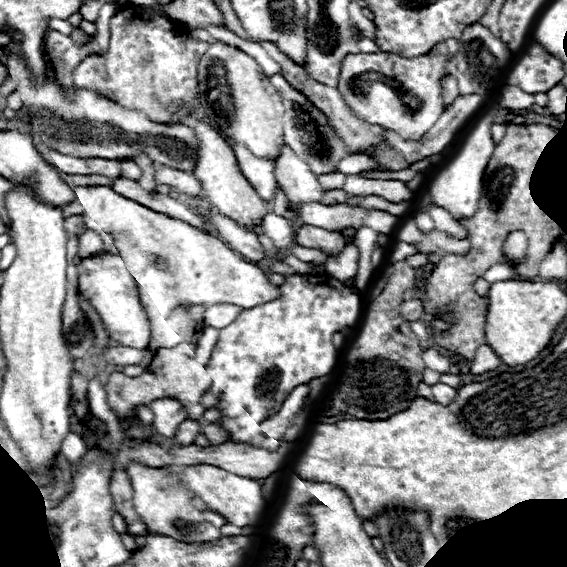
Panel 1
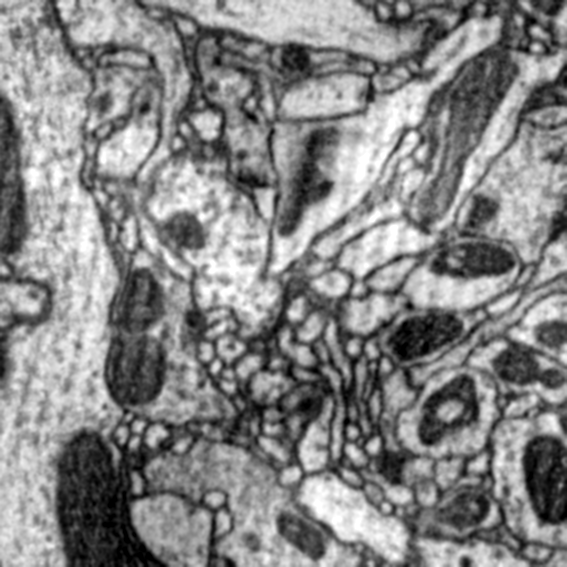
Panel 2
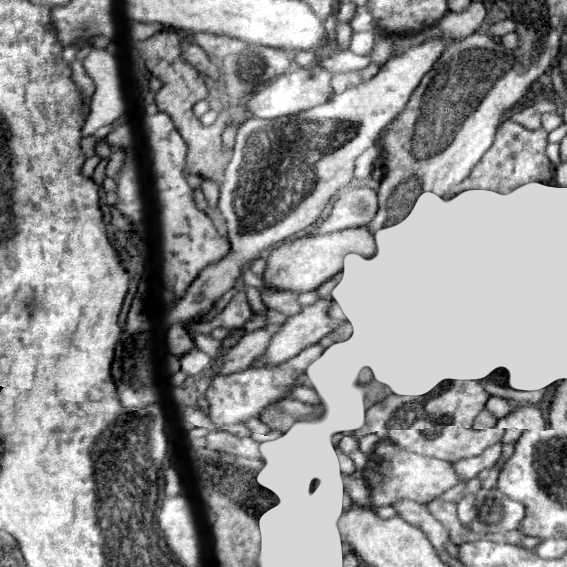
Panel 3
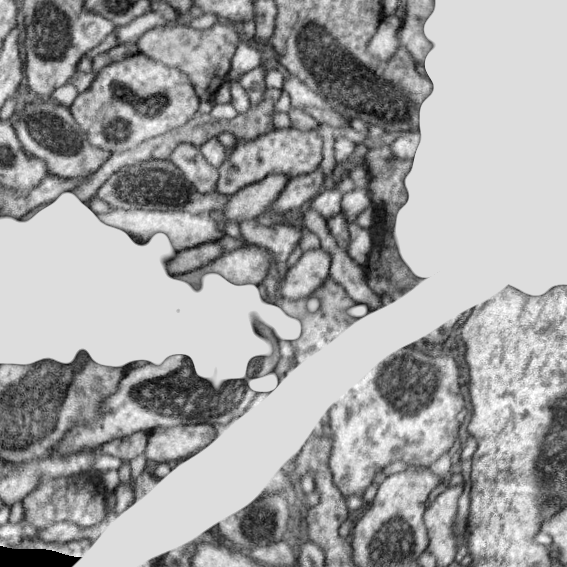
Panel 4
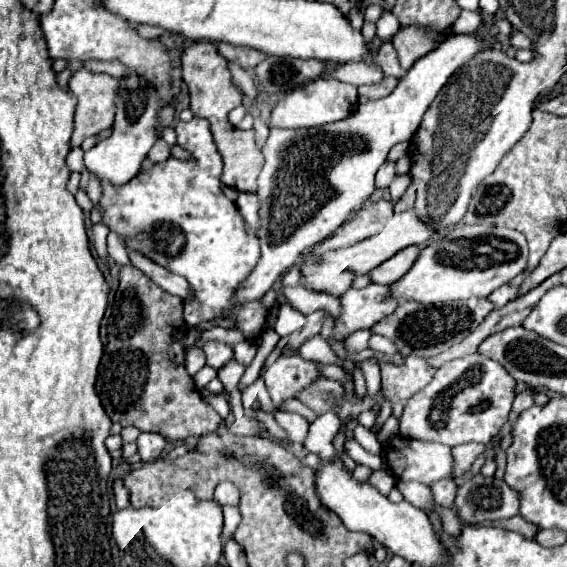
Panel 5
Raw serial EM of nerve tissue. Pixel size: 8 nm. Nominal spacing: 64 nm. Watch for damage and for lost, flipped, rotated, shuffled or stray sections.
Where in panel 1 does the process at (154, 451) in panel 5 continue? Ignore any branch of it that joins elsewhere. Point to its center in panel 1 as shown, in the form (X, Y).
(433, 359)

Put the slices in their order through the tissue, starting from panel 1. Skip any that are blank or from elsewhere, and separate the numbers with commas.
1, 2, 5, 3, 4

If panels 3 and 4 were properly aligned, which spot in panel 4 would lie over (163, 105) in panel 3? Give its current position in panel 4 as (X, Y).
(342, 509)

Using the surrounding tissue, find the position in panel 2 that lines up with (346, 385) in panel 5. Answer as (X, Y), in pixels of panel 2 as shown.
(335, 396)

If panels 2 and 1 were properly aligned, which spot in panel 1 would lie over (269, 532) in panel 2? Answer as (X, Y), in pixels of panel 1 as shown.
(503, 224)

